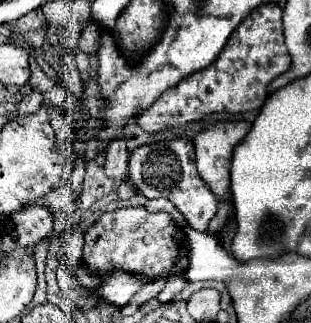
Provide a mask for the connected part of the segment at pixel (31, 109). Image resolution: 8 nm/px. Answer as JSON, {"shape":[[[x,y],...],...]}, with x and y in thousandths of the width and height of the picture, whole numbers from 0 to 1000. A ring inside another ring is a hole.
{"shape":[[[100,276],[100,288],[80,294],[74,313],[61,319],[61,356],[113,350],[119,331],[132,331],[132,319],[138,319],[138,294],[132,294],[119,276]]]}

